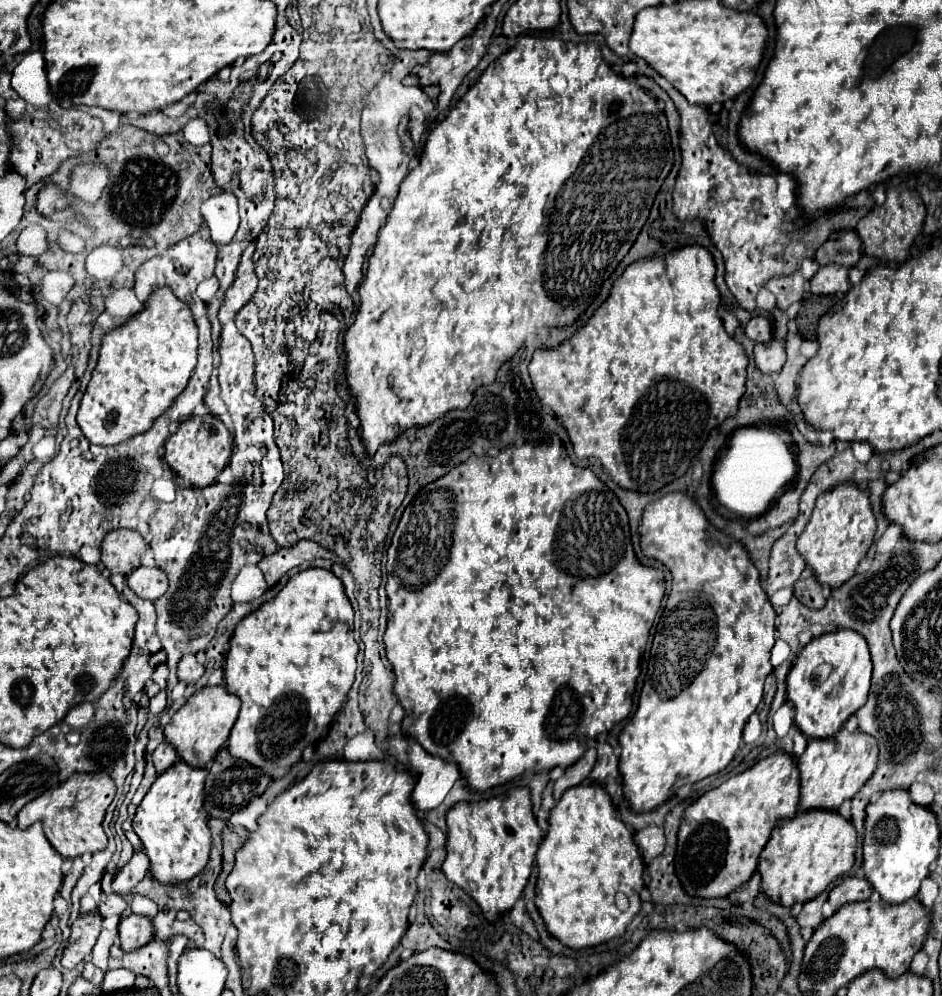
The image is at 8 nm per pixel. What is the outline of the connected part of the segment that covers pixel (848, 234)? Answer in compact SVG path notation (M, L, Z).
M840 230L834 232L816 252L816 262L820 266L824 264L842 264L846 268L856 266L862 252L862 242L858 240L858 234L854 230Z

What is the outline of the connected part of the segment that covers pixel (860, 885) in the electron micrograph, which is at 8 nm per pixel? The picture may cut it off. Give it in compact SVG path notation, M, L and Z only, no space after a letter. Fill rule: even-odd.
M846 876L838 886L832 888L828 902L834 906L834 910L838 910L844 904L868 900L870 894L872 894L872 888L870 888L868 880L856 878L856 876Z

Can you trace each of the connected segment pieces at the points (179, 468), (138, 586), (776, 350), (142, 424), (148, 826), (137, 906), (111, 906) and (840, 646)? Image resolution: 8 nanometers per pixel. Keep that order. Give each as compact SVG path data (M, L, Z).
M212 414L190 416L180 424L178 432L166 440L164 460L178 476L186 478L194 488L206 488L226 468L230 458L230 444L232 444L232 434L222 424L220 418Z
M140 566L128 576L130 590L144 600L158 600L168 590L168 578L160 568Z
M776 338L768 344L756 344L754 346L754 360L760 372L764 374L778 374L786 362L786 350L784 344Z
M170 288L156 290L144 310L102 340L100 358L78 410L78 426L90 444L114 446L144 434L186 388L198 356L198 328L190 308Z
M182 760L170 766L152 784L150 792L140 802L134 816L134 832L142 840L144 852L150 858L150 876L160 884L178 884L198 876L212 848L208 814L204 810L204 780L206 770L192 768Z
M132 896L130 906L132 906L132 912L134 912L134 914L148 916L150 920L152 920L152 918L158 914L158 906L156 906L152 900L144 898L144 896Z
M102 894L100 902L98 902L98 912L100 912L102 918L112 916L112 914L120 916L126 910L126 906L128 906L128 902L126 902L124 896L120 896L120 894Z
M834 630L814 638L796 658L786 678L786 700L794 706L794 722L806 738L826 740L866 702L872 678L872 660L866 640L852 630Z

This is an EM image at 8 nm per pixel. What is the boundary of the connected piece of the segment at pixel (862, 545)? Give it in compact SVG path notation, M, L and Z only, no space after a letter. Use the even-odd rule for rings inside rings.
M842 484L818 496L810 522L798 538L796 548L804 556L804 562L816 576L818 584L830 586L834 590L856 574L860 560L872 546L874 532L876 520L870 508L868 492L864 488L858 488L856 484Z

